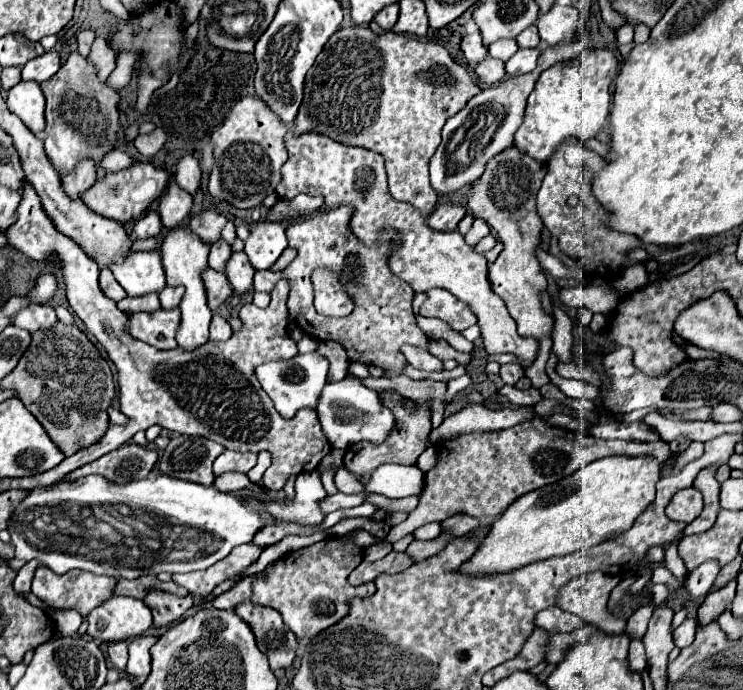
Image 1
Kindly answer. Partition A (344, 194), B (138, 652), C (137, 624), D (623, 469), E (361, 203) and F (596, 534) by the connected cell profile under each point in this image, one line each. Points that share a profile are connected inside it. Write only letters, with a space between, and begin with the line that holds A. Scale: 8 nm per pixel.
A E
B
C
D F

